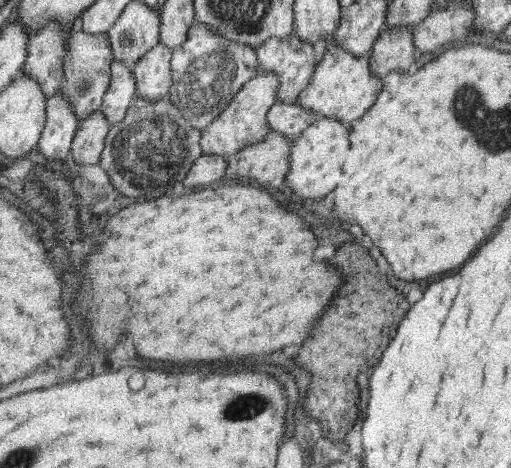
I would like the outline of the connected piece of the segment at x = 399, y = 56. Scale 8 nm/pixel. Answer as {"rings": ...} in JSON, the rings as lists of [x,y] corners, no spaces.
{"rings":[[[399,26],[383,30],[370,55],[371,70],[378,78],[385,78],[387,72],[405,72],[415,61],[413,26]]]}

